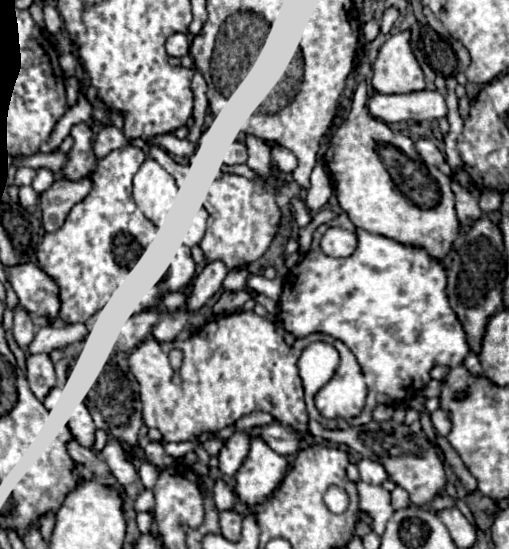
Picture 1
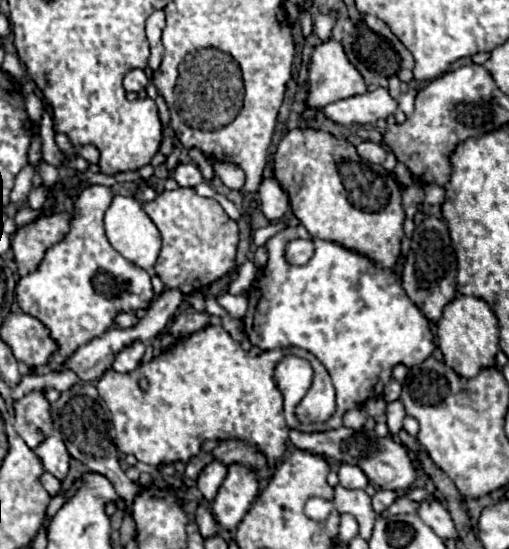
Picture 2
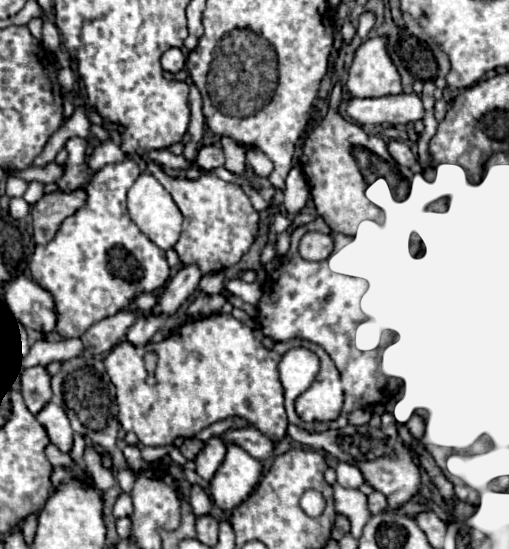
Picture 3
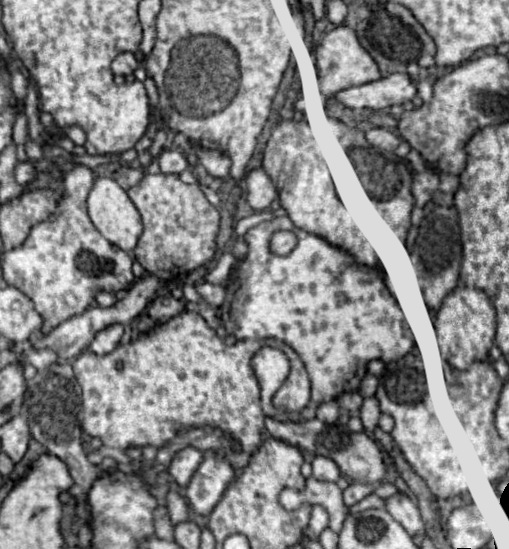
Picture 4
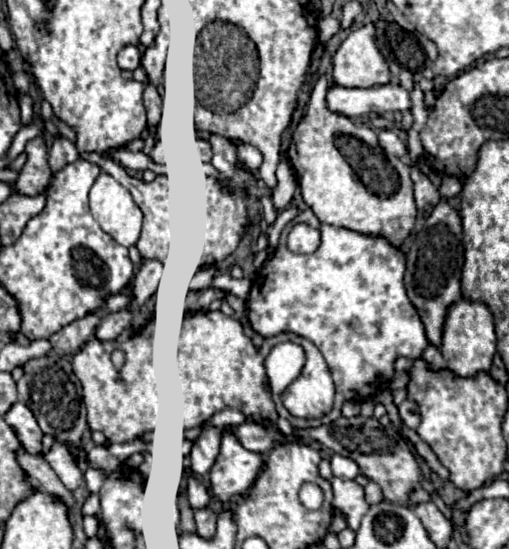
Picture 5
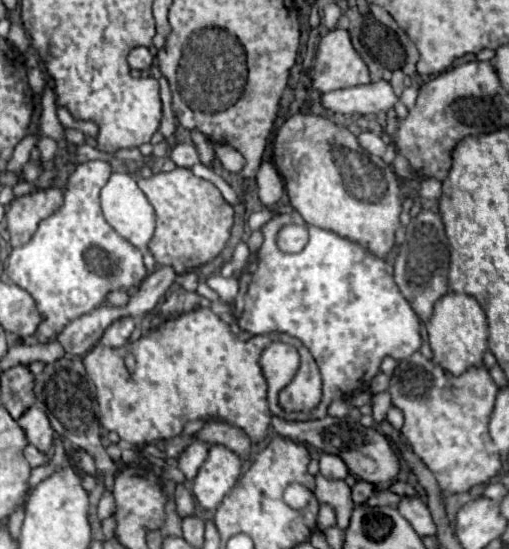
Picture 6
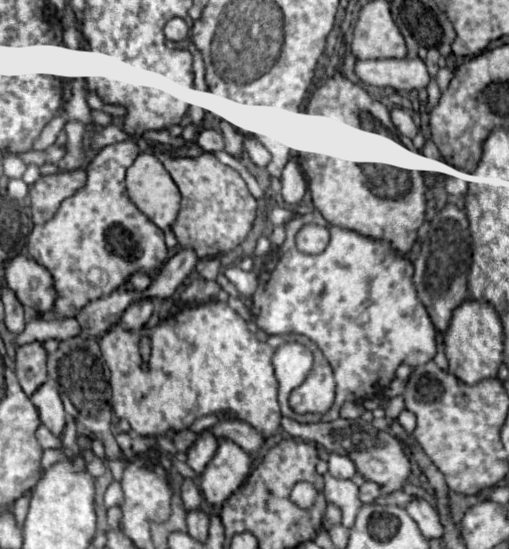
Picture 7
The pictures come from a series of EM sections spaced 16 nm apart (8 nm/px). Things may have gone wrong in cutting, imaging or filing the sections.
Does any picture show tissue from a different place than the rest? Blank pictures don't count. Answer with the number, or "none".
none

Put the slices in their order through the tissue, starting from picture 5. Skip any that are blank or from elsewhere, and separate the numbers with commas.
5, 1, 3, 7, 6, 2, 4

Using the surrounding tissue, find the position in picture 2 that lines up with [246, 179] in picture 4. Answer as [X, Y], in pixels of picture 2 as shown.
[260, 190]

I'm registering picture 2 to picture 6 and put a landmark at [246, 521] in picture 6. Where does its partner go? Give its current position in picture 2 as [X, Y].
[268, 536]

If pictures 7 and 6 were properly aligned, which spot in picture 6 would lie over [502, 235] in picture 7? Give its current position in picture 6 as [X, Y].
[479, 236]

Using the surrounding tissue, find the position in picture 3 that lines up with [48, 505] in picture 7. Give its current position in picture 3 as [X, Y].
[58, 519]

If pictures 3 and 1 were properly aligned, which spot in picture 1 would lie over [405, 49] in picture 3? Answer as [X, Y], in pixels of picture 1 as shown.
[425, 44]

